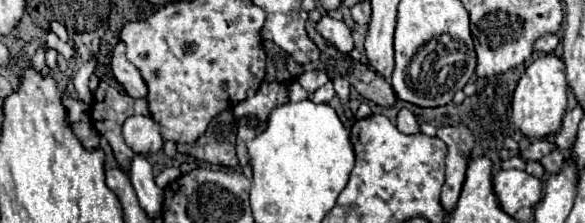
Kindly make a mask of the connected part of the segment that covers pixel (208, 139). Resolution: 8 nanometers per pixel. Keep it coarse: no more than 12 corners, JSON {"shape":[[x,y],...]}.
{"shape":[[231,111],[209,123],[201,139],[177,151],[211,165],[237,167]]}

